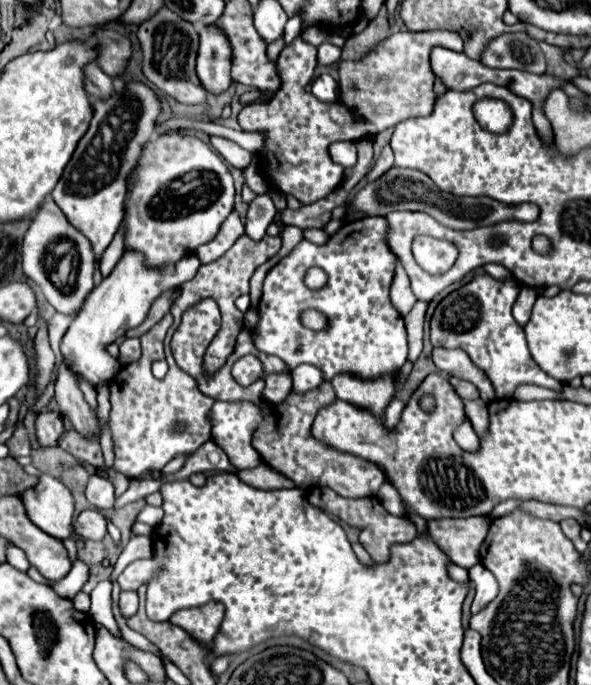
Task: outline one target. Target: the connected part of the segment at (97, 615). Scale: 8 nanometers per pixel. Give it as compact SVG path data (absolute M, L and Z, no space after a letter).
M103 580L95 586L95 590L91 592L91 618L105 626L115 638L123 638L121 636L121 630L113 618L113 612L111 612L111 591L112 591L111 580Z

